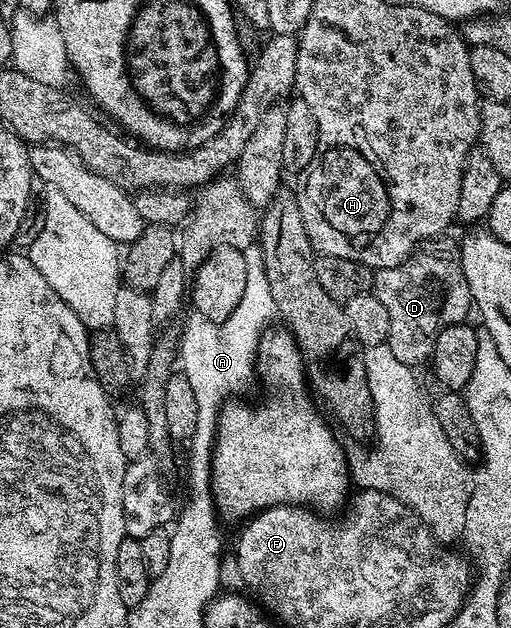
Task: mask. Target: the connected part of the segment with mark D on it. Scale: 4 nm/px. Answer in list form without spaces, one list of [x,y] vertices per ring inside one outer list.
[[[414,252],[396,267],[395,272],[386,273],[377,282],[375,293],[377,299],[387,308],[391,316],[391,332],[389,333],[388,346],[395,356],[395,360],[404,366],[417,368],[421,361],[428,359],[433,352],[433,339],[443,328],[456,322],[465,322],[468,319],[469,309],[474,309],[473,293],[469,281],[456,257],[444,258],[441,254],[421,254]]]

